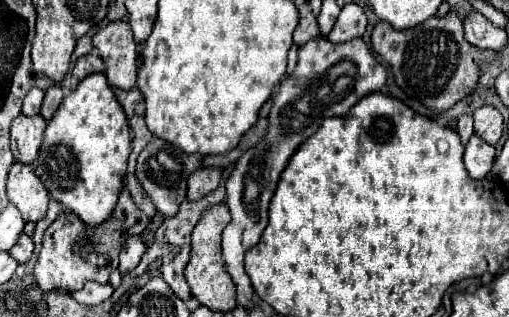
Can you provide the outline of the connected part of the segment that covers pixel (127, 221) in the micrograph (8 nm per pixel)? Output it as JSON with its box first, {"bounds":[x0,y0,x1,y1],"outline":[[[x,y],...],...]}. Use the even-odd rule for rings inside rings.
{"bounds":[34,188,148,292],"outline":[[[126,188],[120,192],[112,216],[96,228],[82,224],[82,220],[78,220],[78,216],[72,212],[62,212],[44,232],[42,252],[38,254],[38,262],[34,268],[34,276],[40,290],[74,292],[80,290],[88,280],[106,284],[110,272],[118,268],[118,254],[126,238],[142,234],[146,226],[148,226],[148,216],[136,208]],[[78,236],[80,236],[80,248],[78,248]]]}

